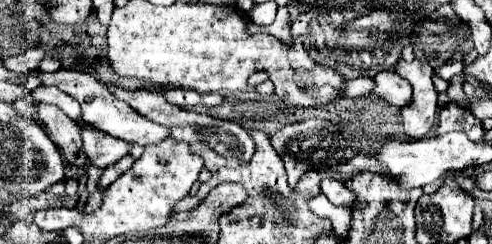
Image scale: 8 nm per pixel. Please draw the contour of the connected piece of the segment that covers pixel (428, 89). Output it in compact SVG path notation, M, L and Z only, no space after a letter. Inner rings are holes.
M398 59L394 71L412 85L412 99L406 107L400 107L404 133L410 139L422 139L430 135L438 121L438 93L432 85L432 67L426 61Z

